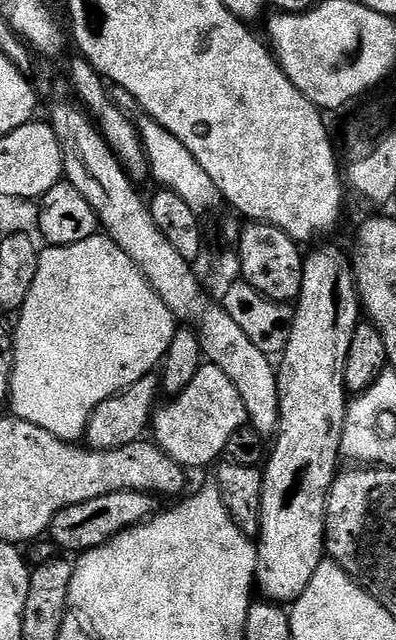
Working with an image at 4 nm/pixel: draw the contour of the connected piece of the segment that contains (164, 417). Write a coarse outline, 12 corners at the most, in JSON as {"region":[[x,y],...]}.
{"region":[[220,368],[152,419],[152,438],[187,468],[213,467],[248,422]]}

